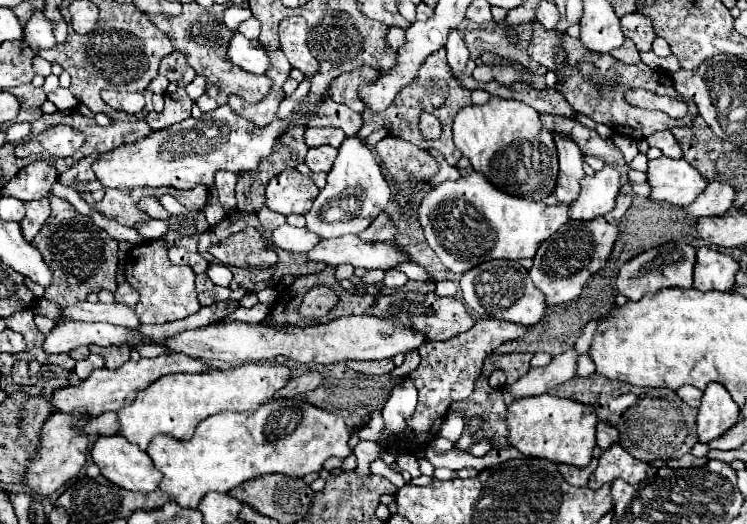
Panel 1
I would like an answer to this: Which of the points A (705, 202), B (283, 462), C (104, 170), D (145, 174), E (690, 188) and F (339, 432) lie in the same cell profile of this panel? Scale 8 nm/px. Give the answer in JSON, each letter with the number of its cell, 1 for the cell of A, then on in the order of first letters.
{"A":1,"B":2,"C":3,"D":3,"E":4,"F":2}

